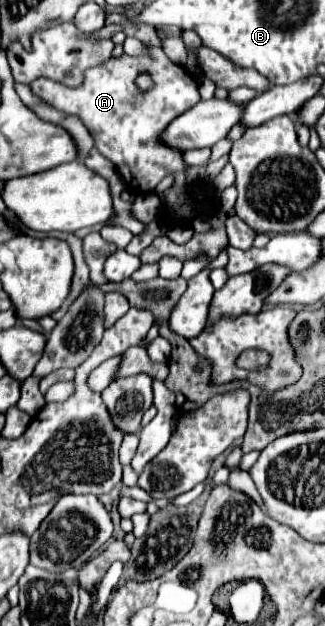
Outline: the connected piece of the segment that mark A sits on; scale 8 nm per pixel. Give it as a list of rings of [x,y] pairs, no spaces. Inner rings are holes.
[[[146,43],[146,55],[126,55],[112,57],[104,65],[86,69],[84,85],[78,89],[68,89],[66,85],[38,77],[30,83],[30,89],[38,99],[46,105],[68,113],[78,115],[94,139],[94,147],[114,163],[122,179],[136,191],[136,193],[150,193],[156,189],[160,179],[168,173],[174,173],[176,185],[186,187],[184,179],[184,161],[182,153],[170,149],[158,141],[158,133],[180,113],[190,109],[200,101],[198,83],[192,75],[186,73],[184,67],[174,65],[162,51],[160,45]],[[148,71],[154,79],[154,87],[150,91],[140,91],[134,85],[138,73]]]

